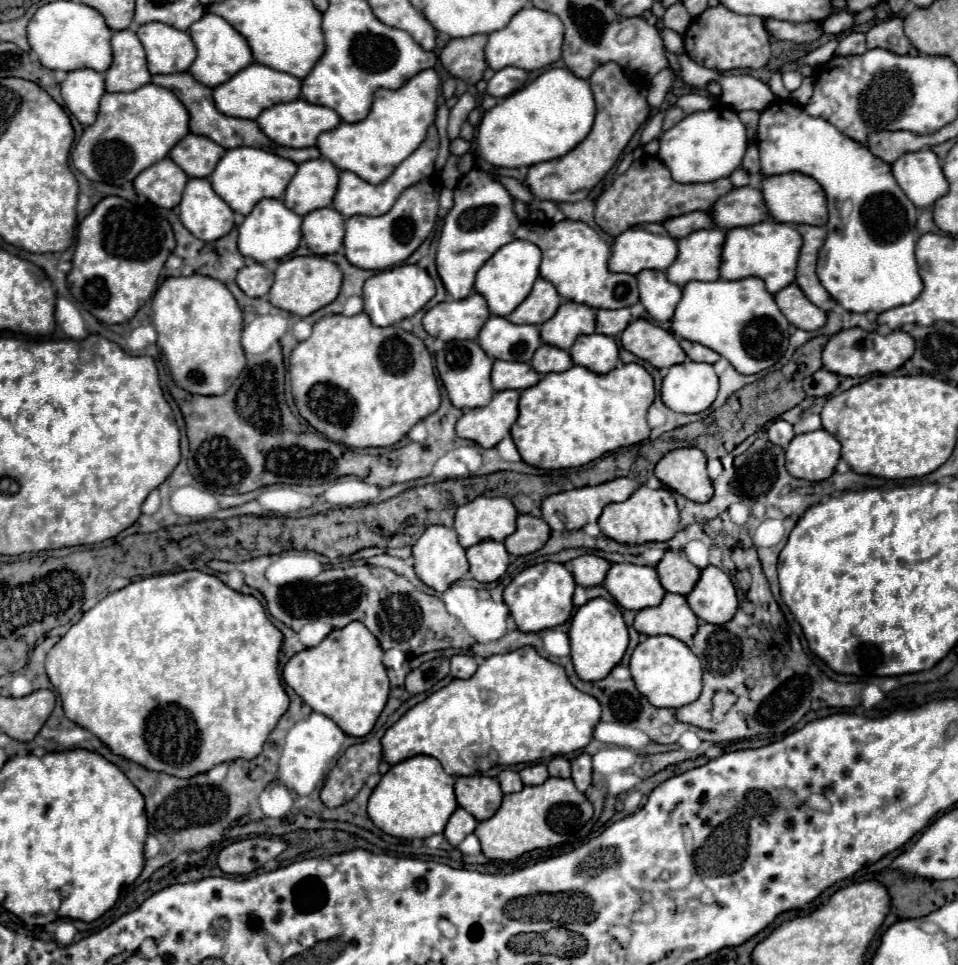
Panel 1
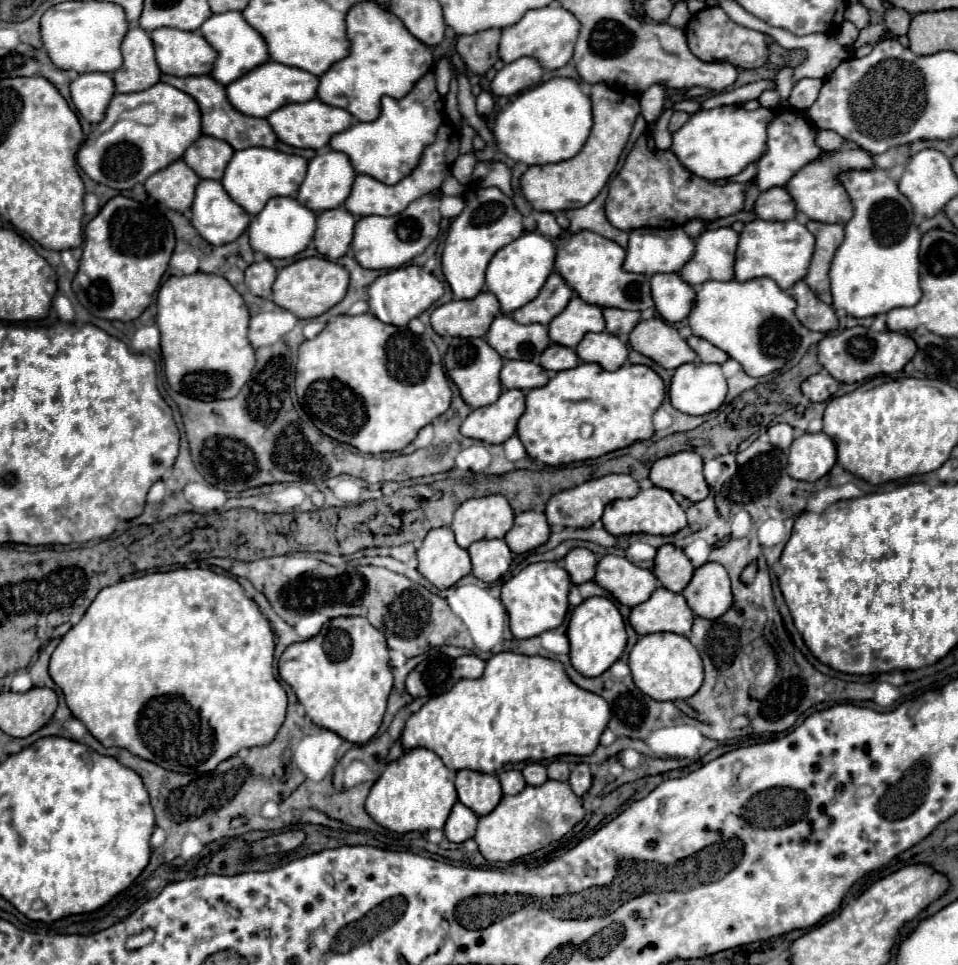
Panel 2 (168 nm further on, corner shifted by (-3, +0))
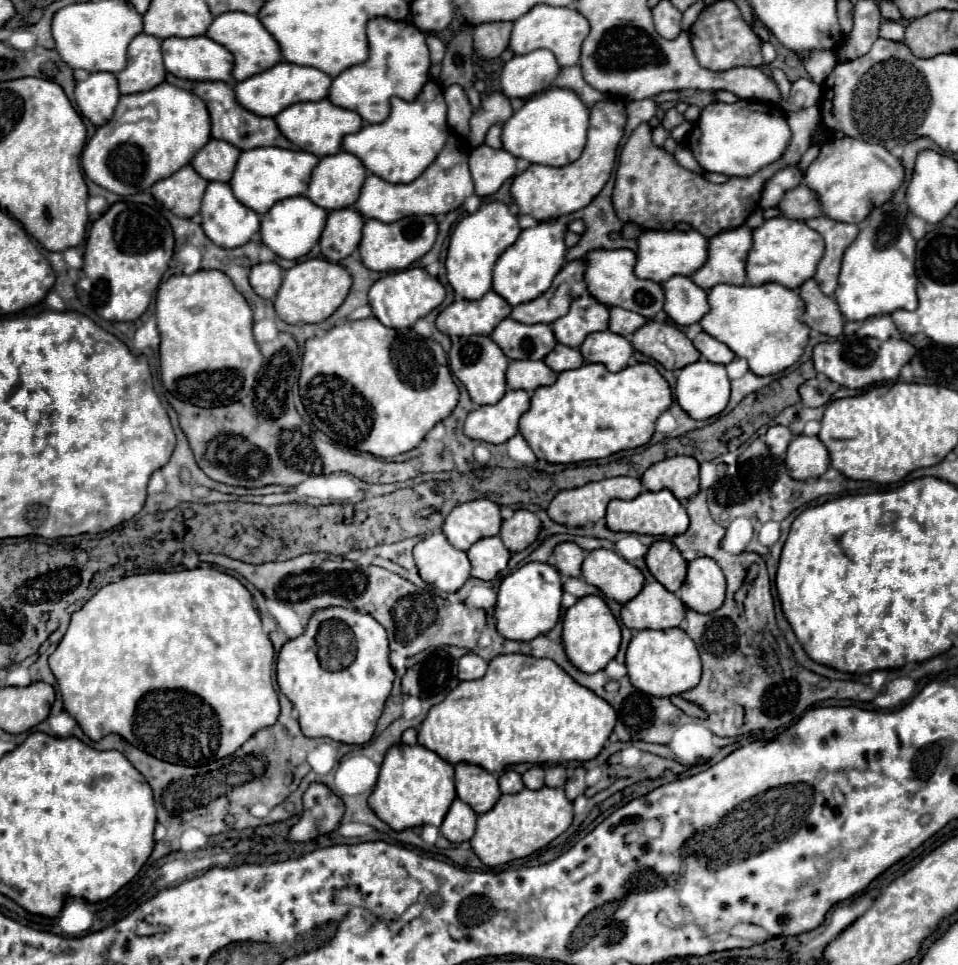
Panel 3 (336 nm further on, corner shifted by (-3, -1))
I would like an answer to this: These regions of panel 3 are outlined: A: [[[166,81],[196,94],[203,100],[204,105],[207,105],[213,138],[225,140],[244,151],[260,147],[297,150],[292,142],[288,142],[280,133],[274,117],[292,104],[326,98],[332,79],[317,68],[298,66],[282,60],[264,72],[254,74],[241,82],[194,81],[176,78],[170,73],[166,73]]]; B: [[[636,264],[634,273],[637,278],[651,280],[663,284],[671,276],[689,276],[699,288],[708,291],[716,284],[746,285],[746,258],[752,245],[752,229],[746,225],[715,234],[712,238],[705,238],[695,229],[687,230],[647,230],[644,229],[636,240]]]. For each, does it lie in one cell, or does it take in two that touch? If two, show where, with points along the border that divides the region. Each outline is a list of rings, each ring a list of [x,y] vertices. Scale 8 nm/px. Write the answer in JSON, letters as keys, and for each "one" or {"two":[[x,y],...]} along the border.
{"A":{"two":[[233,83],[234,95],[240,105],[258,115],[273,118]]},"B":{"two":[[708,238],[706,259],[690,277]]}}

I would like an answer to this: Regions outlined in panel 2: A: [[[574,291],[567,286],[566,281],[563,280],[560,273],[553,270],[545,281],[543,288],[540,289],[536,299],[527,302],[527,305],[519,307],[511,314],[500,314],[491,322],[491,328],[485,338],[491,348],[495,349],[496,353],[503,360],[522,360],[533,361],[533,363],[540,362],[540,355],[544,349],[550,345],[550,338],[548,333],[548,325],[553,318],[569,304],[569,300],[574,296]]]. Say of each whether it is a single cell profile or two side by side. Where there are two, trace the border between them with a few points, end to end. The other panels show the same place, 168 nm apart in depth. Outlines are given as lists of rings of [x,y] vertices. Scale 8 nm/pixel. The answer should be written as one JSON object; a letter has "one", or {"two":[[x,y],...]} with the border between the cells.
{"A":{"two":[[510,314],[519,323],[540,323],[547,326]]}}

